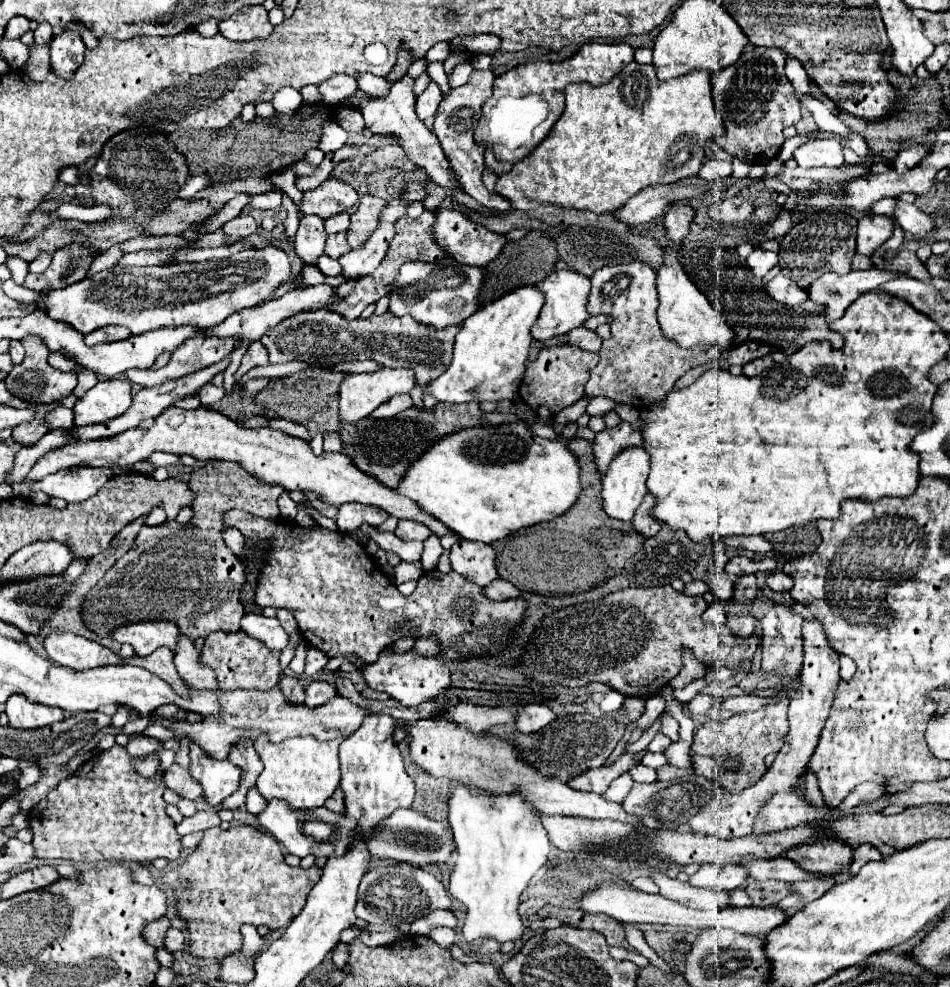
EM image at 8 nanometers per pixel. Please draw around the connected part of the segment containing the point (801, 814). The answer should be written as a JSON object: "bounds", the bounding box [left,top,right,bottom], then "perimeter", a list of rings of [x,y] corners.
{"bounds":[754,794,838,834],"perimeter":[[[774,794],[774,798],[762,808],[758,820],[754,822],[754,834],[780,832],[782,828],[794,828],[812,820],[832,820],[838,810],[816,810],[808,800],[792,794]]]}

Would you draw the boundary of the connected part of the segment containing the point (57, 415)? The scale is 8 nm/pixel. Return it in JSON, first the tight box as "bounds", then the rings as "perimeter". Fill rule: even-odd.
{"bounds":[46,406,74,430],"perimeter":[[[58,406],[56,410],[52,410],[50,414],[46,414],[46,424],[50,426],[50,430],[56,428],[72,428],[72,420],[74,420],[74,412],[70,408],[62,408]]]}

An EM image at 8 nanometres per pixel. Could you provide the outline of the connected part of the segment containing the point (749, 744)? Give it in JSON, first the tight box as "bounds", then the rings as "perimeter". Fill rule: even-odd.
{"bounds":[692,694,788,793],"perimeter":[[[784,694],[778,704],[764,706],[758,712],[736,714],[736,716],[732,716],[728,720],[722,720],[722,722],[706,722],[696,732],[692,750],[696,754],[712,756],[713,759],[716,756],[732,756],[732,758],[738,758],[742,762],[742,768],[738,772],[735,772],[736,770],[722,770],[718,766],[713,769],[714,778],[721,776],[721,786],[723,788],[729,792],[738,793],[744,790],[746,786],[754,784],[754,780],[758,780],[766,772],[764,758],[768,754],[772,754],[772,752],[778,752],[784,746],[784,740],[788,736],[786,710],[788,710],[788,694]]]}

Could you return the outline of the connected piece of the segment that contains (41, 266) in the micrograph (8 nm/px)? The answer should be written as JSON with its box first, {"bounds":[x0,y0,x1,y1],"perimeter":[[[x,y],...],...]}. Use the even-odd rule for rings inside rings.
{"bounds":[30,252,52,274],"perimeter":[[[42,252],[34,262],[30,262],[30,272],[36,272],[36,274],[40,274],[42,270],[46,270],[48,268],[48,264],[50,264],[50,260],[52,260],[52,254],[48,254],[48,252]]]}

